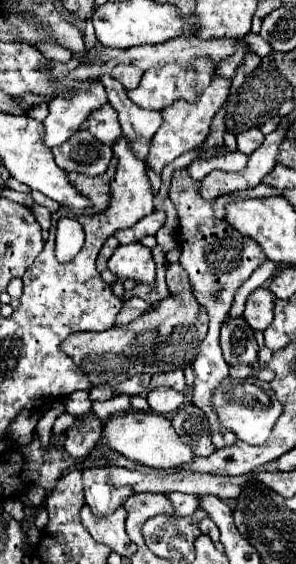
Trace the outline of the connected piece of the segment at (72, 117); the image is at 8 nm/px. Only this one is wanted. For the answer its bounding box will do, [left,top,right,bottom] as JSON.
[43,83,107,147]

